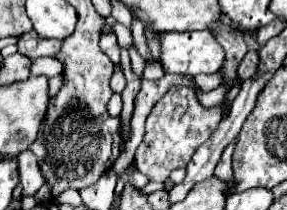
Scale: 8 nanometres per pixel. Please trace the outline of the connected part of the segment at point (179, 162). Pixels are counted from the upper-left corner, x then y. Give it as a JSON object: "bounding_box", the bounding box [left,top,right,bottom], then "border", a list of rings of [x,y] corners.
{"bounding_box":[135,87,221,183],"border":[[[171,87],[147,117],[145,139],[135,153],[137,169],[148,176],[150,181],[164,183],[171,175],[171,171],[187,167],[197,147],[203,145],[209,139],[209,135],[213,135],[219,121],[221,121],[221,107],[205,109],[199,105],[193,89]]]}

